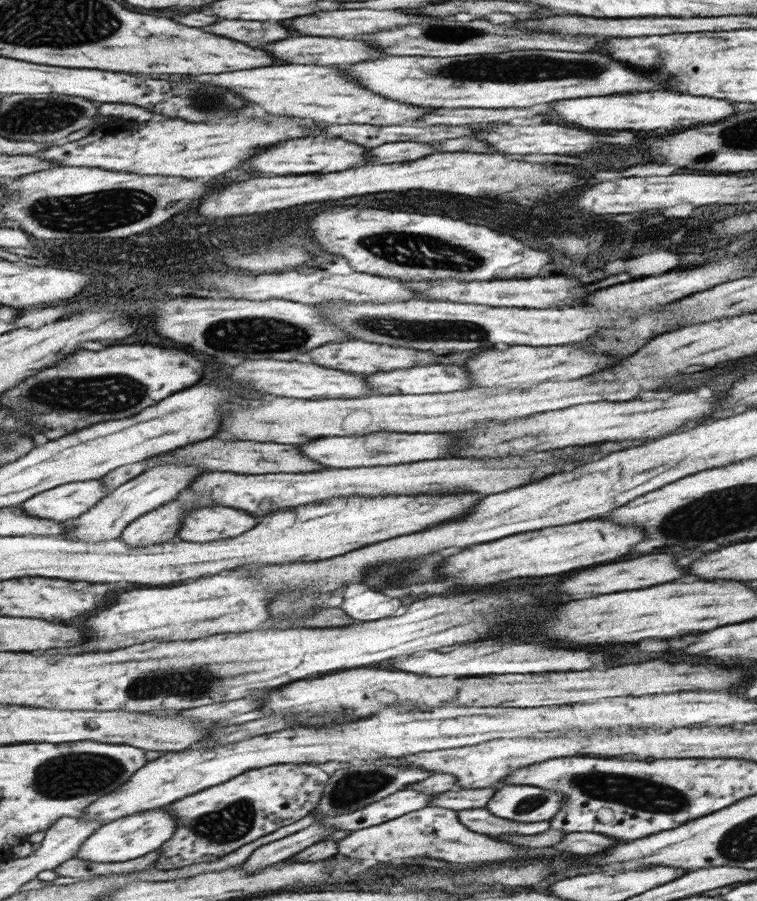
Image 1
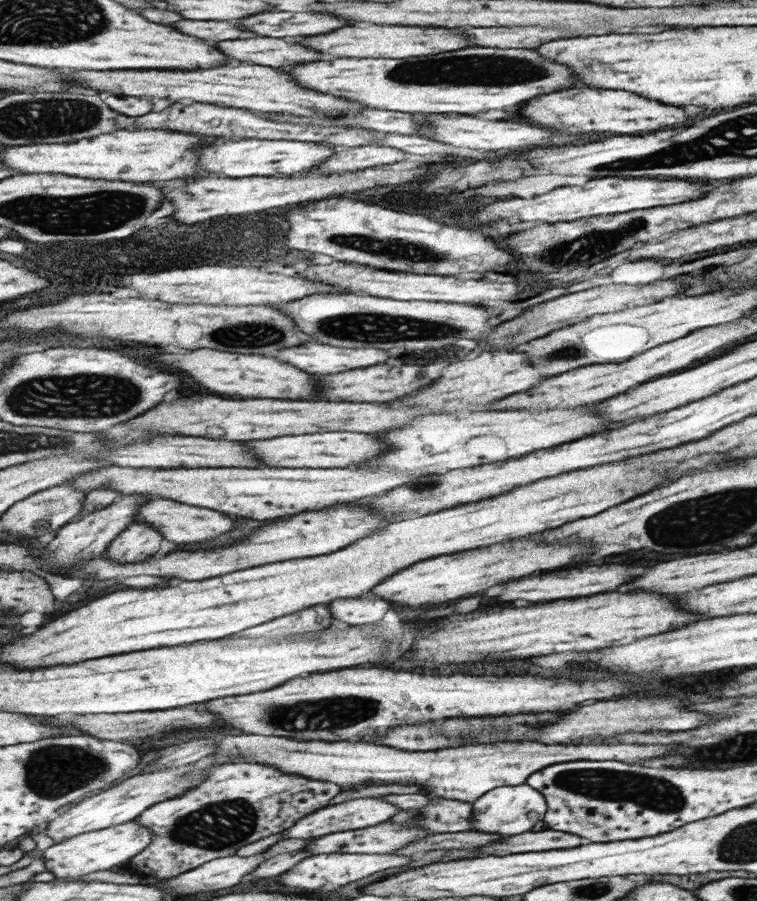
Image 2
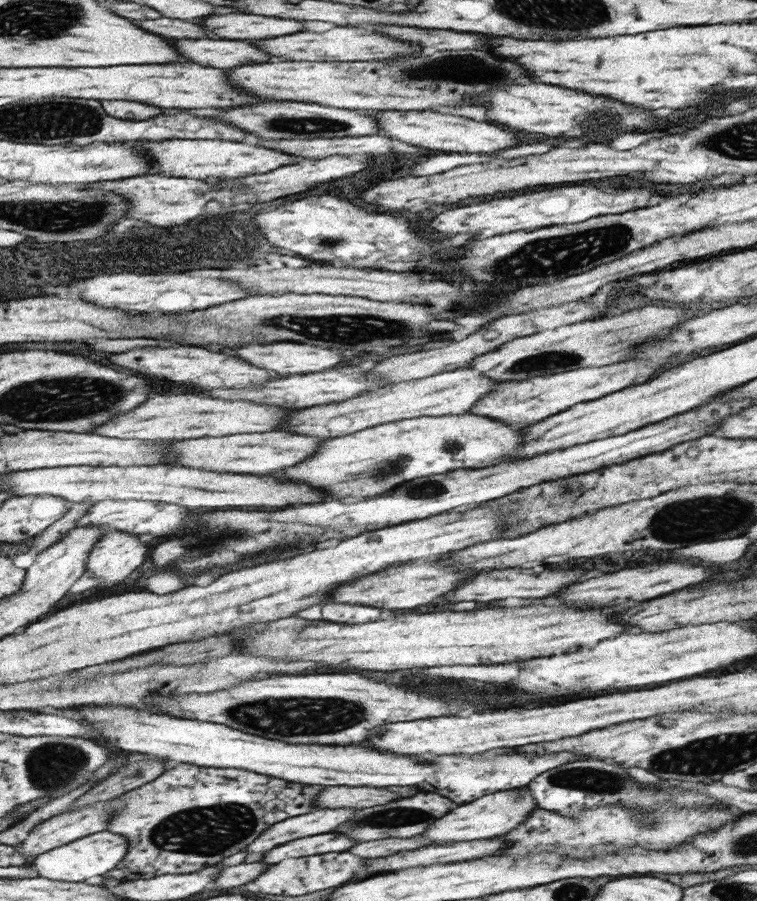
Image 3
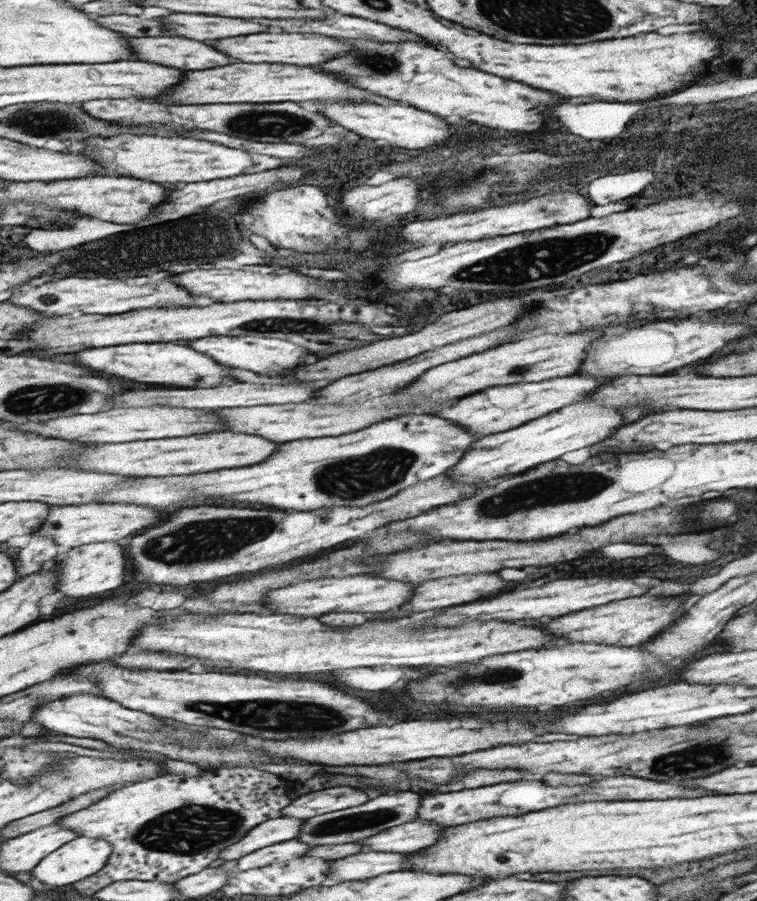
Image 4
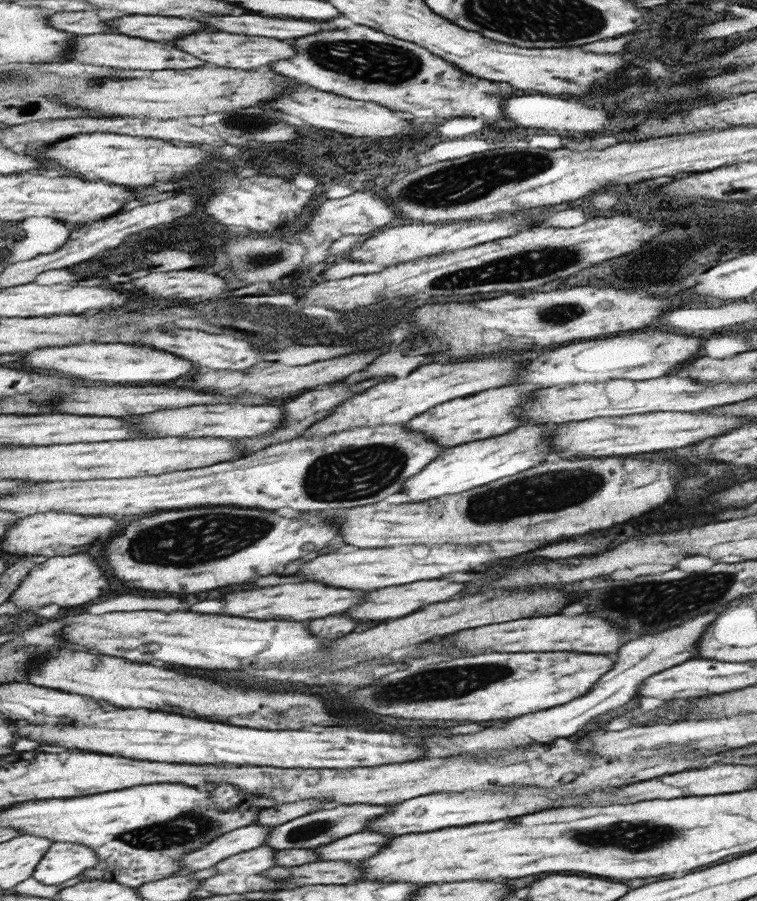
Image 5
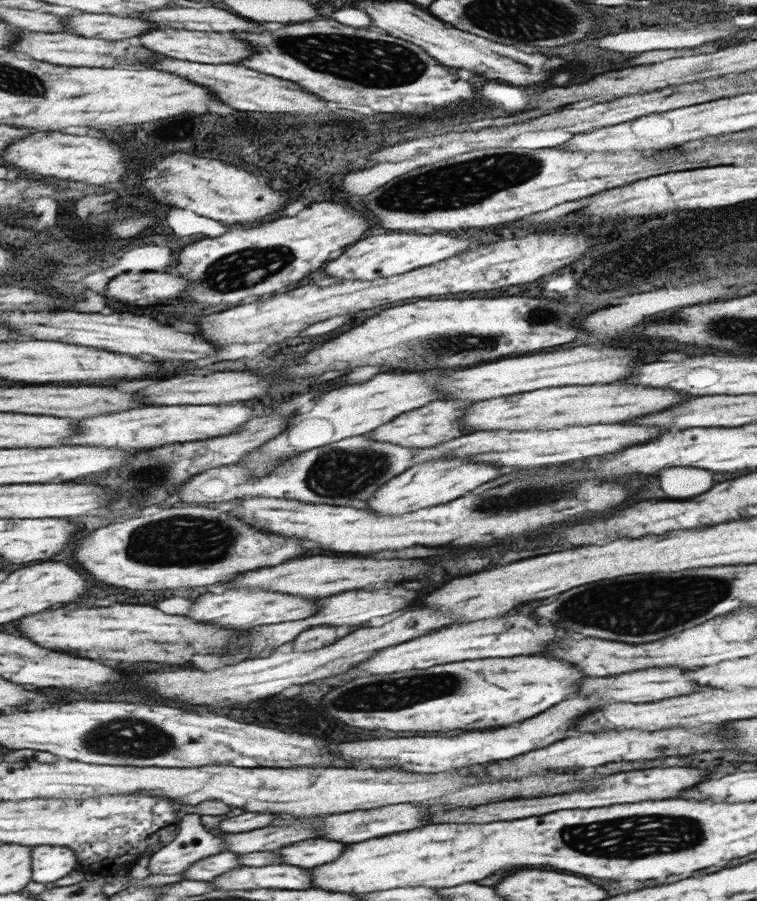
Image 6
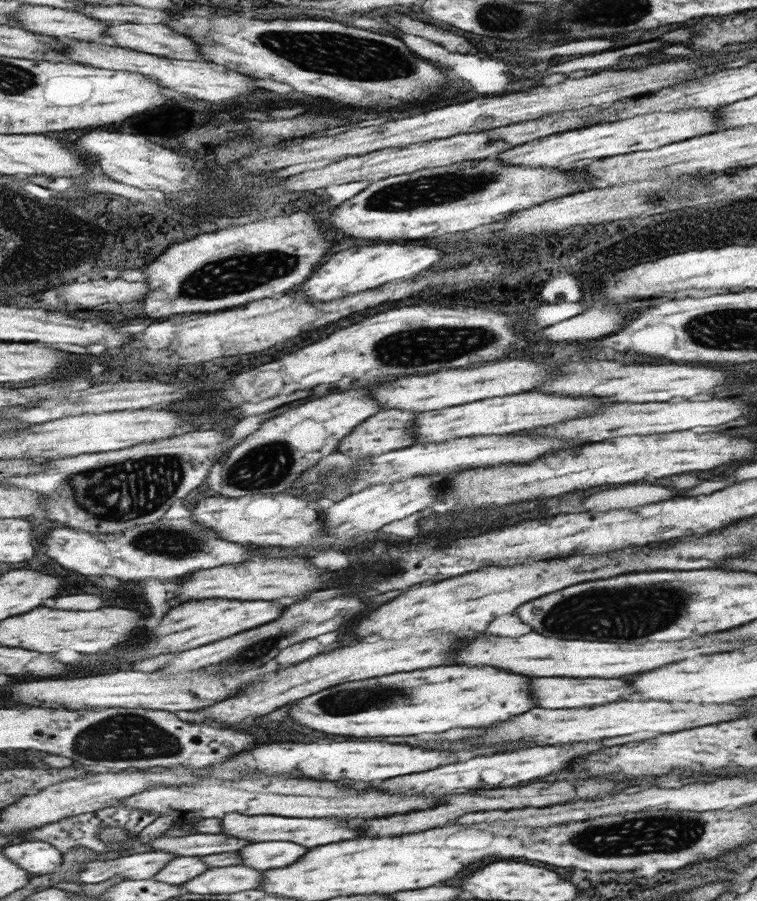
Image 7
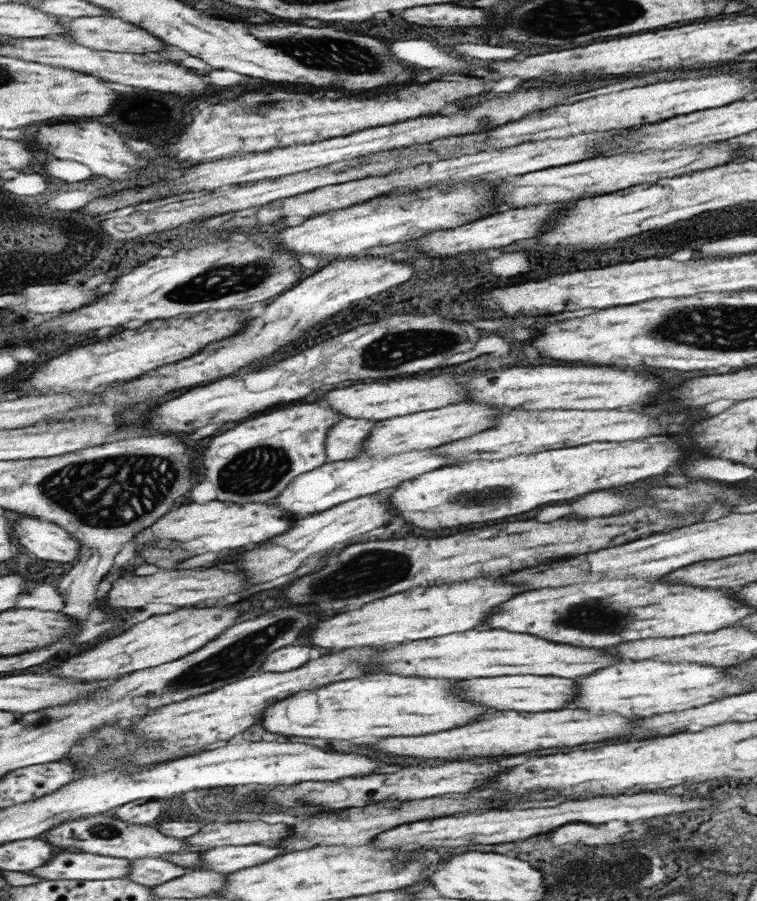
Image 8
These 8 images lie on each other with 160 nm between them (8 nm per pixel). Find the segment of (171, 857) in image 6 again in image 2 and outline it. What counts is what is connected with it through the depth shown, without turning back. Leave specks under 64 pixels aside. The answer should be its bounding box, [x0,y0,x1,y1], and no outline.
[282,798,401,840]

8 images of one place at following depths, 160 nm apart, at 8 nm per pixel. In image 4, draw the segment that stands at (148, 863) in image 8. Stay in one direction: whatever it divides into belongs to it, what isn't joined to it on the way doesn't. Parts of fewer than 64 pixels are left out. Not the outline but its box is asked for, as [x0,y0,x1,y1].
[236,838,314,871]

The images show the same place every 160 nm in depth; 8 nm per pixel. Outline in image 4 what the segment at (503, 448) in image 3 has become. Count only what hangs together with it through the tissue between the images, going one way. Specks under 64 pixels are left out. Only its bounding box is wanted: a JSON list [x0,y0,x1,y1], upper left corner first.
[101,413,479,512]

